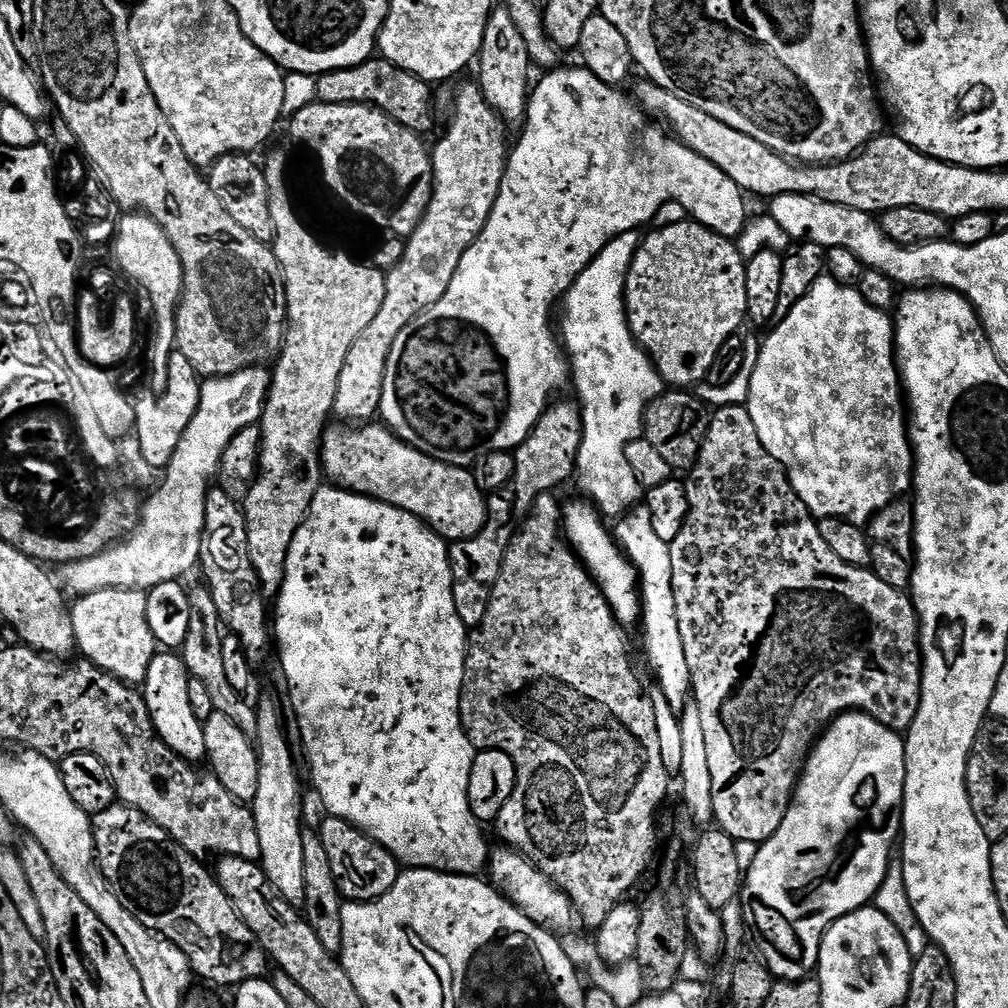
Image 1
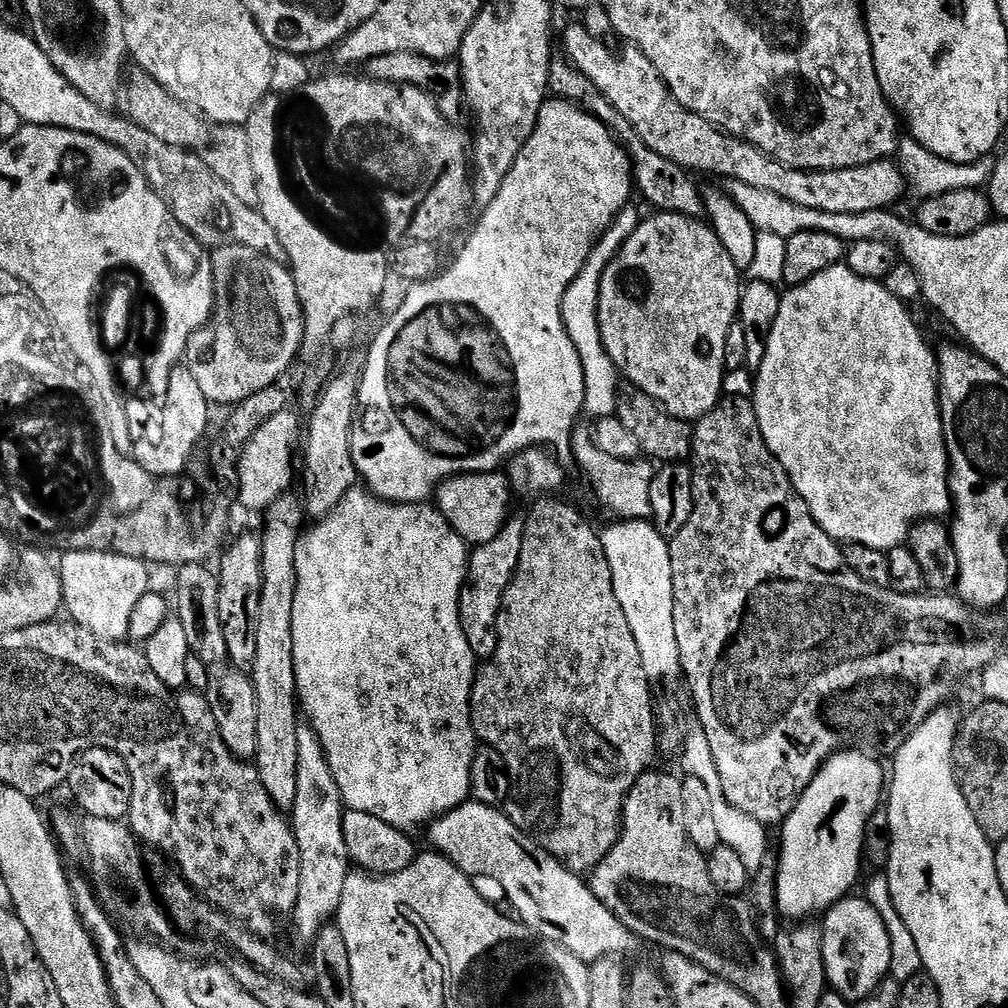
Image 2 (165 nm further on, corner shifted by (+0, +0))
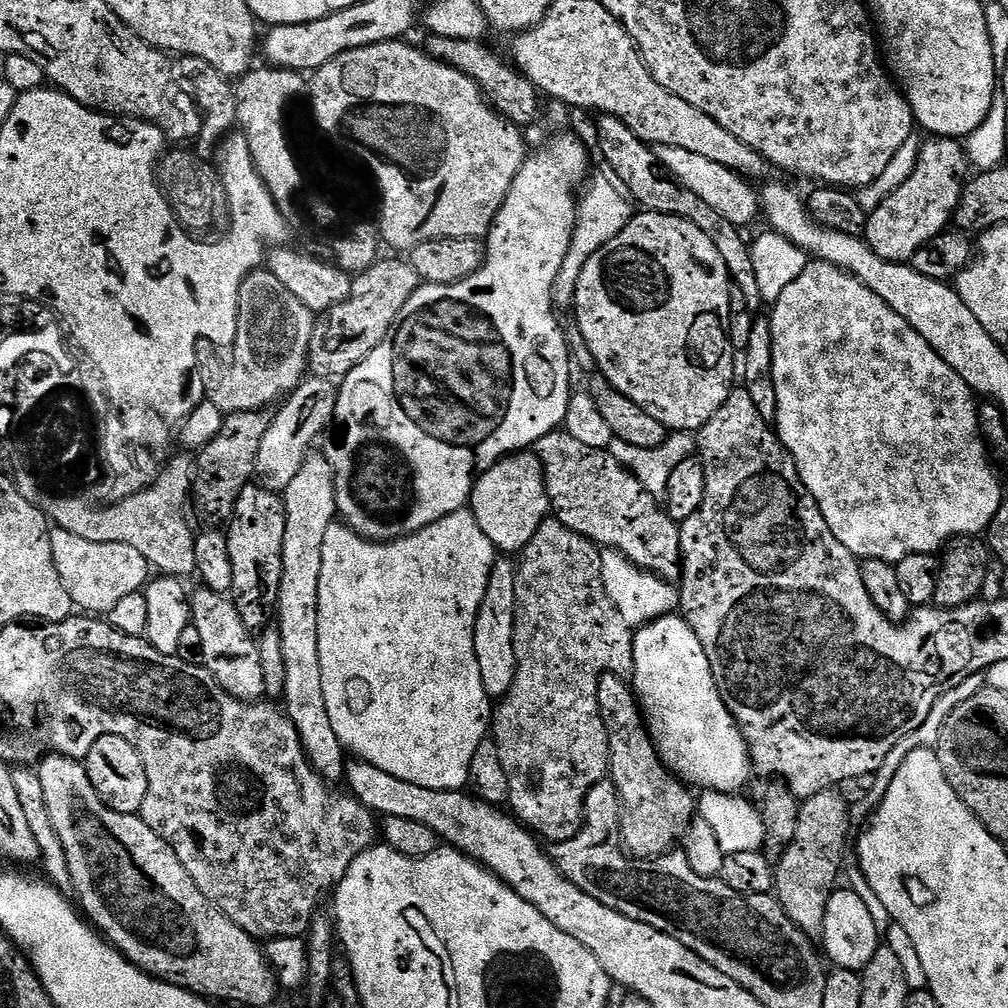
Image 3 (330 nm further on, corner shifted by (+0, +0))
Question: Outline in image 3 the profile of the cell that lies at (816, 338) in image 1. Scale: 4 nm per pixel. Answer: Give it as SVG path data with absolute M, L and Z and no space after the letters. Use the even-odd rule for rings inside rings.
M813 259L805 263L802 274L798 274L798 278L786 286L782 298L771 305L770 312L774 394L778 394L774 431L784 443L784 449L792 455L800 480L822 510L822 518L826 518L834 538L838 538L838 542L842 542L842 546L846 546L846 550L850 550L860 560L884 560L887 564L895 565L910 554L939 553L955 536L979 537L987 533L994 514L998 514L1000 504L1006 498L1006 492L1000 485L1000 476L996 473L995 466L984 453L986 444L982 439L978 404L975 404L977 401L972 389L966 386L962 378L958 378L955 370L942 362L942 358L938 358L926 338L922 338L922 334L918 334L918 330L914 330L914 326L910 326L902 314L890 310L890 306L886 306L886 302L882 302L874 290L838 266L827 264L825 260Z

